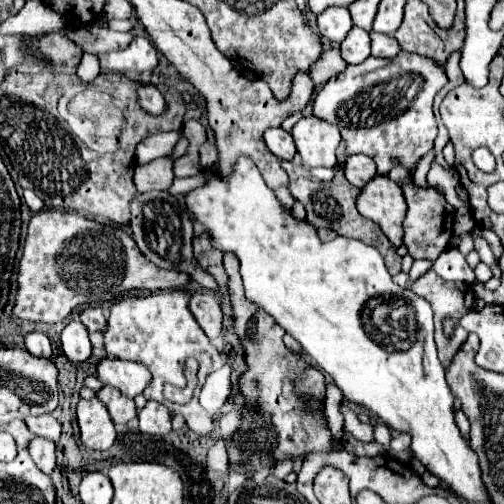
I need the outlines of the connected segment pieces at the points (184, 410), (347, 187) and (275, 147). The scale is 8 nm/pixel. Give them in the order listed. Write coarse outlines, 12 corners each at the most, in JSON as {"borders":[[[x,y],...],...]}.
{"borders":[[[194,396],[188,404],[162,402],[200,434],[212,430],[212,418]],[[282,162],[294,200],[316,228],[376,246],[388,272],[400,272],[396,248],[356,210],[360,188],[336,172],[332,182],[306,178]],[[268,128],[264,142],[280,160],[292,160],[296,154],[290,132]]]}

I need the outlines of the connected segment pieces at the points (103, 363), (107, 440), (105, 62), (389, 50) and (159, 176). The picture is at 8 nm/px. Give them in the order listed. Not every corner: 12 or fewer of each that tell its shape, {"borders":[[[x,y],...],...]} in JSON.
{"borders":[[[100,360],[96,376],[128,398],[152,380],[138,362]],[[98,398],[76,406],[80,440],[108,450],[116,430]],[[144,36],[128,48],[102,54],[100,64],[112,72],[154,70],[160,52]],[[372,30],[372,56],[394,58],[400,44],[390,34]],[[156,158],[136,166],[138,192],[166,190],[174,180],[172,160]]]}

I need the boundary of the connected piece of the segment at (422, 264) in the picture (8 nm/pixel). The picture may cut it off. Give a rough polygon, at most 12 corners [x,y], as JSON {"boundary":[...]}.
{"boundary":[[414,260],[408,276],[410,282],[418,280],[432,268],[428,260]]}

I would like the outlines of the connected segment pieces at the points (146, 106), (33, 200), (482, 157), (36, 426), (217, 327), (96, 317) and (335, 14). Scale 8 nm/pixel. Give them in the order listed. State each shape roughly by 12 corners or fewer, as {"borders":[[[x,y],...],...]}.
{"borders":[[[142,84],[136,90],[138,106],[160,116],[166,100],[154,84]],[[24,190],[22,197],[29,209],[39,212],[44,206],[43,200],[34,190]],[[486,147],[475,150],[472,158],[483,172],[495,168],[495,158]],[[52,414],[32,416],[26,424],[34,436],[54,442],[60,422]],[[192,294],[190,308],[210,340],[222,332],[216,296]],[[86,308],[80,320],[88,332],[104,332],[102,308]],[[332,6],[318,16],[318,30],[342,42],[352,28],[348,8]]]}

